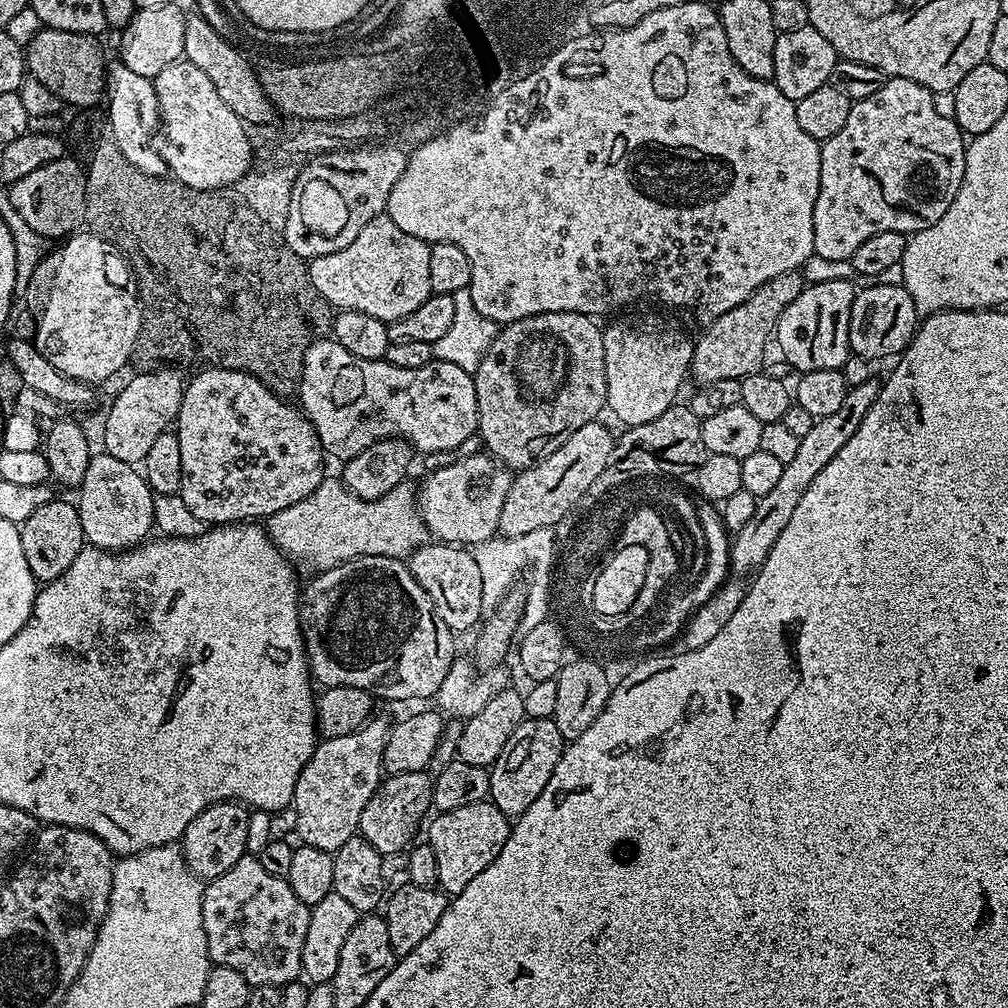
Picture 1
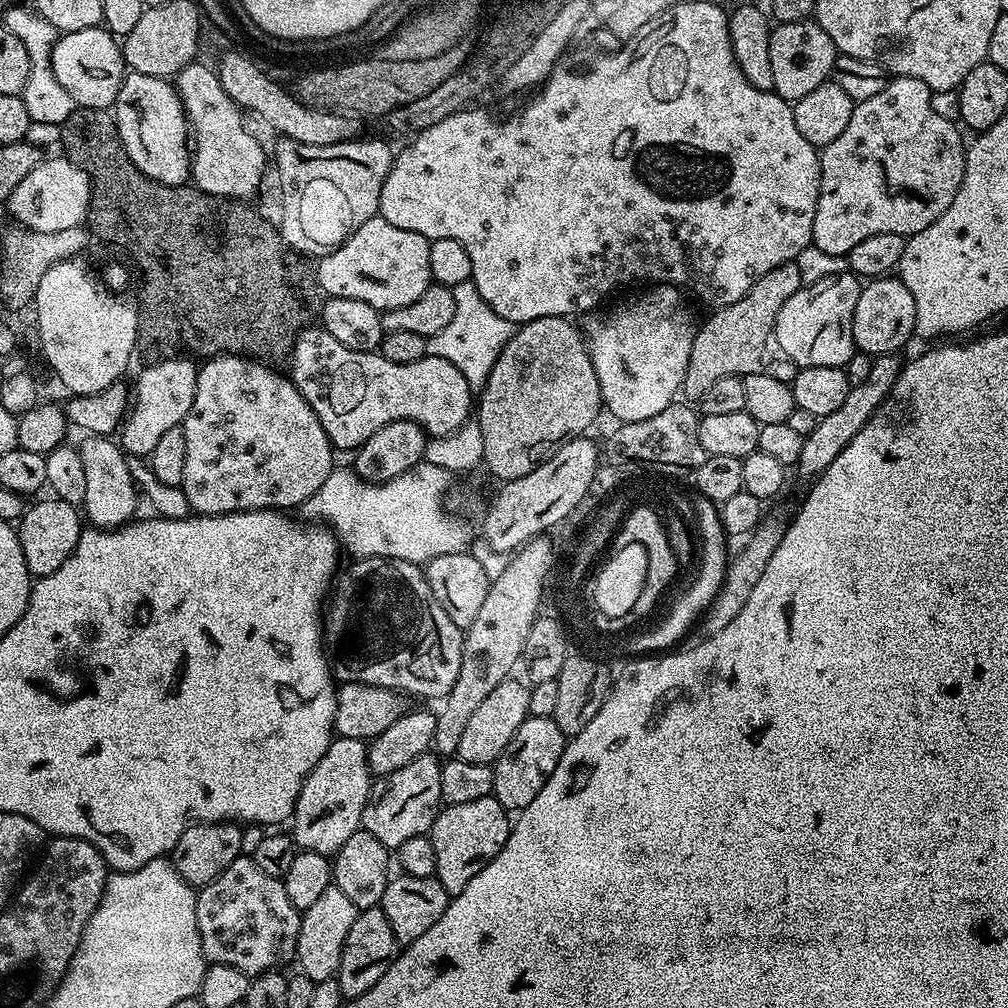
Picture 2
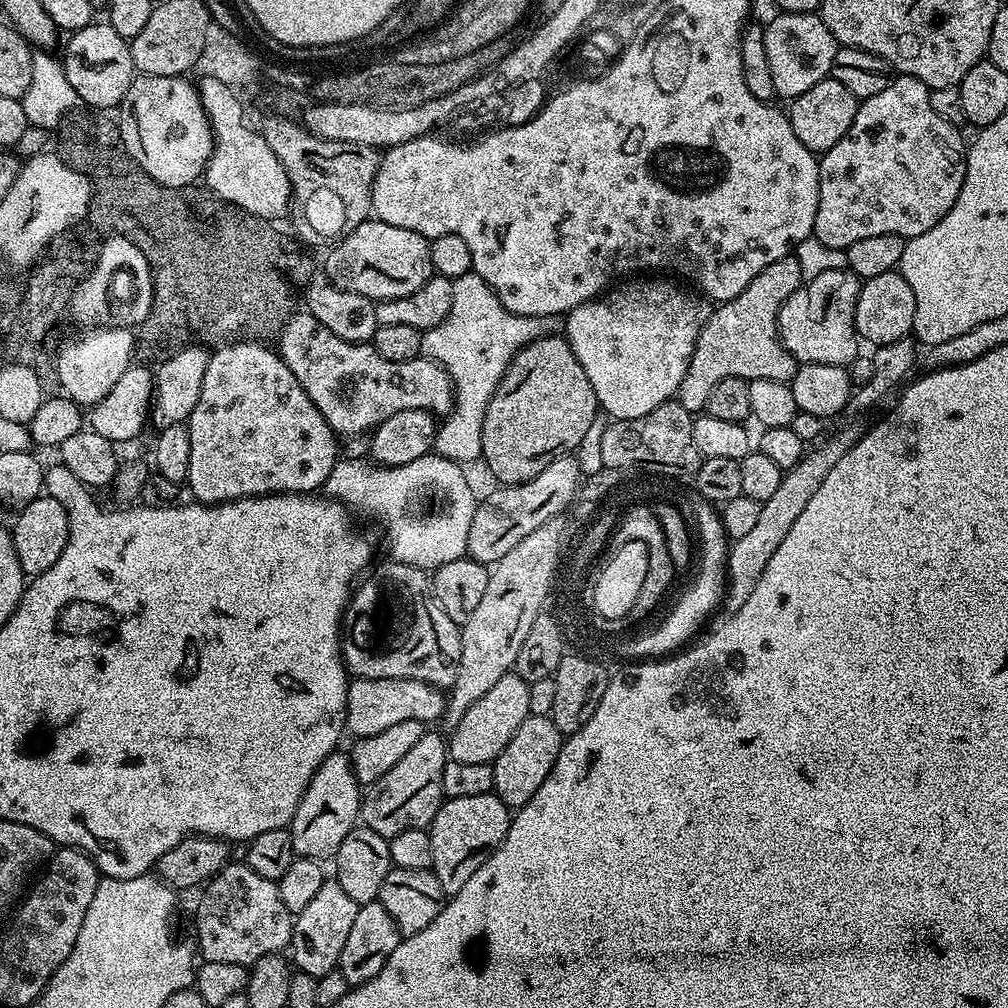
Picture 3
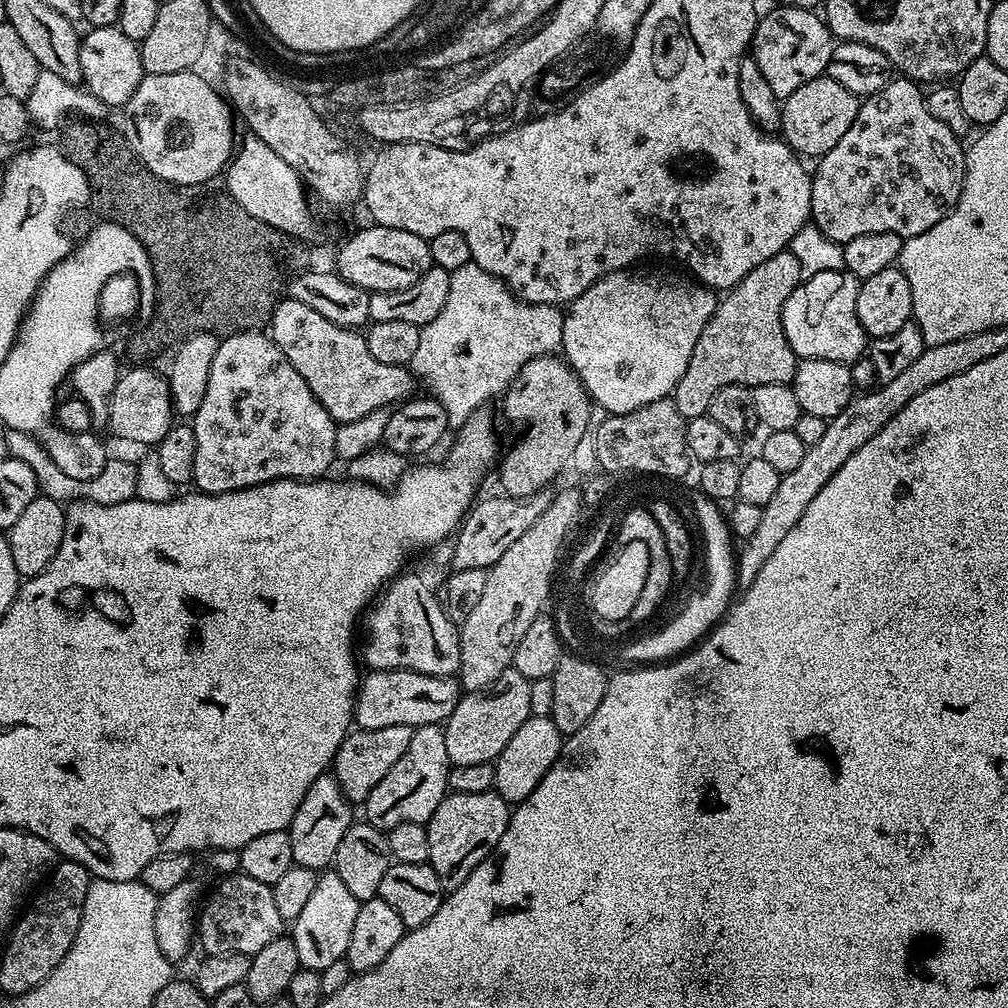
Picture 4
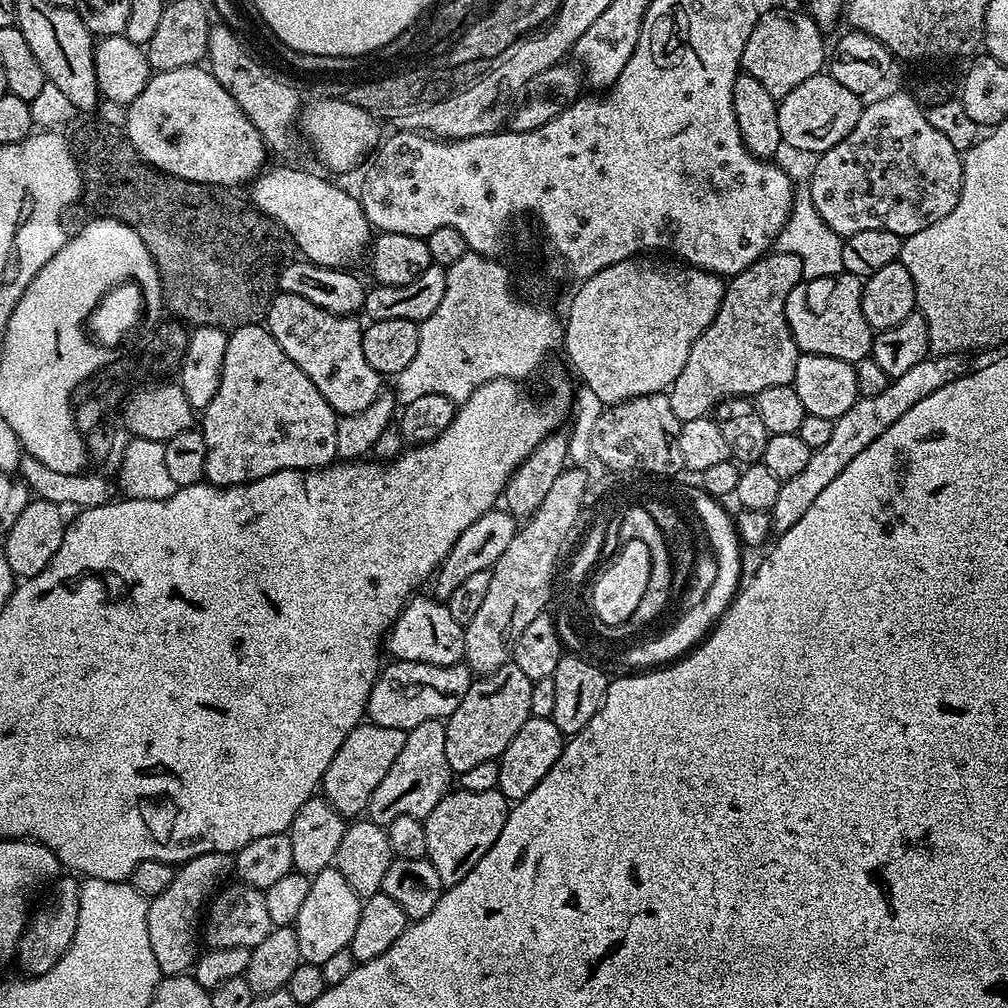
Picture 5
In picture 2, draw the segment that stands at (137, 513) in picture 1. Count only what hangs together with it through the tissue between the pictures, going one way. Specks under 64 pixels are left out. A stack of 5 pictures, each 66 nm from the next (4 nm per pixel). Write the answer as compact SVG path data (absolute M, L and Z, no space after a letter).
M88 438L84 445L79 445L78 451L82 458L84 471L84 503L83 511L93 525L98 528L119 528L121 524L129 523L137 515L136 484L132 481L132 472L128 469L129 461L119 447L108 448L107 439Z

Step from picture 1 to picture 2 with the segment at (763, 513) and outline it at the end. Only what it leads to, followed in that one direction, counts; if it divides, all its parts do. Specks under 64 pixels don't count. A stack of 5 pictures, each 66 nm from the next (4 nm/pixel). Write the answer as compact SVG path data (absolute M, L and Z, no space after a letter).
M896 354L875 357L866 382L851 385L842 406L838 406L838 410L834 410L834 414L826 414L817 419L814 430L810 430L810 434L804 437L802 454L799 462L794 466L795 471L800 471L804 476L812 476L811 478L819 477L821 472L828 469L830 462L834 462L834 458L838 458L838 454L842 454L842 450L846 450L846 446L854 438L854 434L858 434L858 430L862 430L868 425L869 420L890 394L894 382L900 376L902 367L900 358Z

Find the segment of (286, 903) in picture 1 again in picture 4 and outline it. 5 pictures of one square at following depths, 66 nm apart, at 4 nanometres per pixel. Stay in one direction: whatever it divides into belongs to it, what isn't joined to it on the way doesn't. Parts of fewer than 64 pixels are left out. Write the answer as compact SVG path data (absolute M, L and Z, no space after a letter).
M244 872L228 874L212 893L207 893L198 912L196 935L198 944L207 955L242 954L249 958L262 946L267 946L285 935L286 921L278 914L271 884L263 884Z

